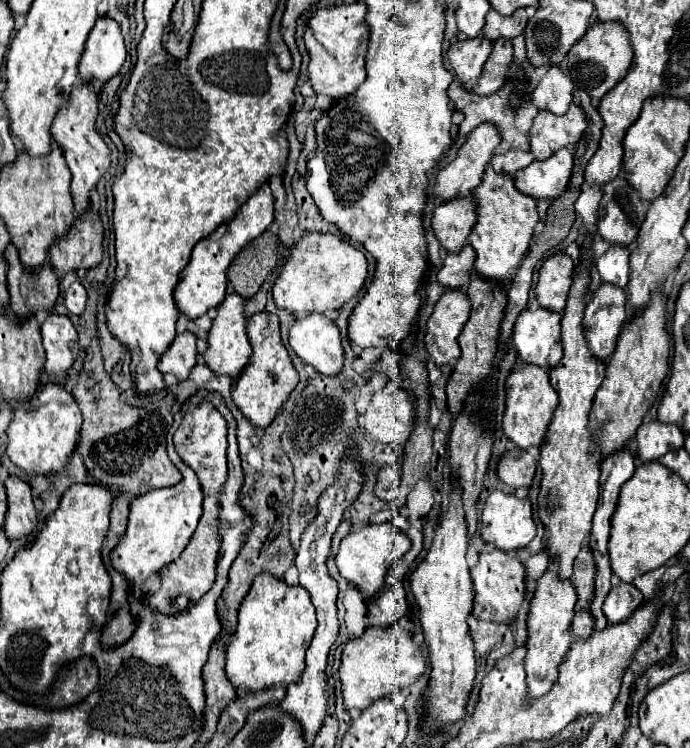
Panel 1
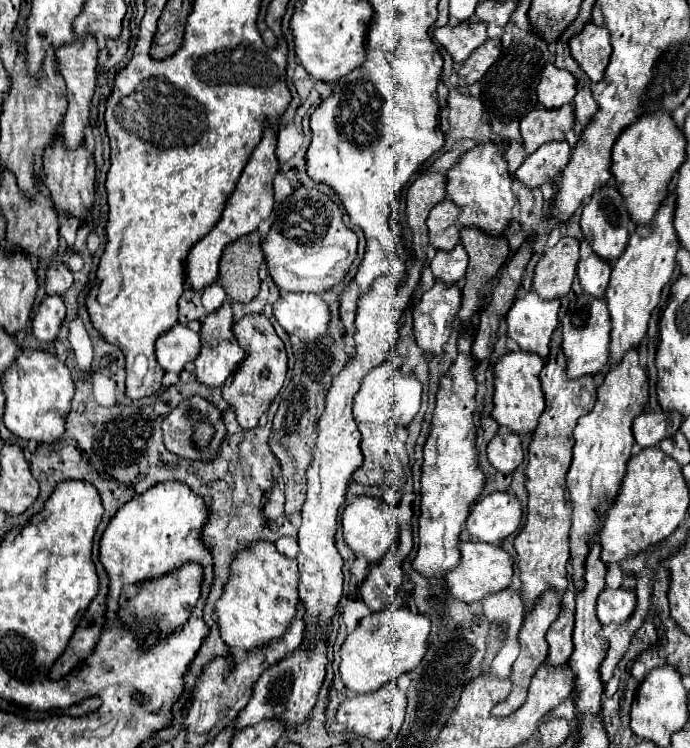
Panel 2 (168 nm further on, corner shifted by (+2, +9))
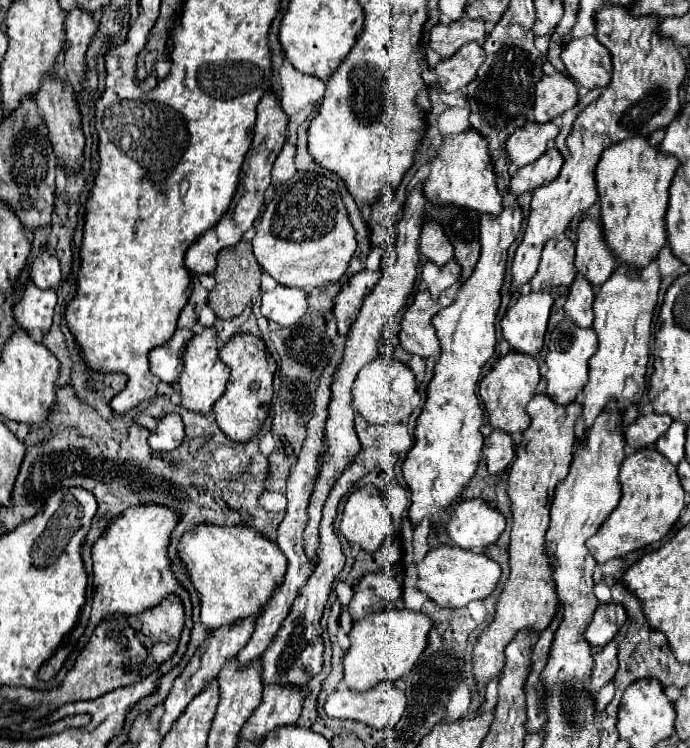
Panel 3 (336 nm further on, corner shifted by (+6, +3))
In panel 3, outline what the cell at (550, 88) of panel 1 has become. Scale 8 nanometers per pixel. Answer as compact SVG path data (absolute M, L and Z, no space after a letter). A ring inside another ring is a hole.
M564 74L542 76L536 84L536 102L534 102L534 118L538 122L550 122L556 116L564 114L578 102L578 90L572 78Z

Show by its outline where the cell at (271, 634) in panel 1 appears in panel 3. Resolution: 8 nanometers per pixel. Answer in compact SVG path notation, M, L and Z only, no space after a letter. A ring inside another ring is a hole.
M202 524L196 532L188 532L180 542L180 556L186 562L192 584L202 602L202 624L212 632L216 628L236 624L248 616L258 616L276 588L284 580L286 558L278 544L266 540L248 526L208 526Z

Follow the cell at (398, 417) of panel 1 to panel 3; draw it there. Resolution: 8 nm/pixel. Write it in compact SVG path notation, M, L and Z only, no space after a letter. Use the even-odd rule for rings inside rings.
M378 356L358 372L352 386L352 406L368 424L406 422L412 412L410 398L414 394L416 394L416 382L410 368L398 360L388 360Z

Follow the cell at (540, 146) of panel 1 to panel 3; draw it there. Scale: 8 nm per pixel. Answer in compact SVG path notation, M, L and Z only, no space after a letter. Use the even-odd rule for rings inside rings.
M526 122L506 142L506 150L510 154L512 164L522 168L522 166L538 160L548 148L554 146L558 132L560 132L560 128L554 122L548 122L548 124Z

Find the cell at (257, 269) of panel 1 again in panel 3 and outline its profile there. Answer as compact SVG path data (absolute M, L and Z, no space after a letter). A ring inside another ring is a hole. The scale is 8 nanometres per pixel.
M240 240L236 246L228 246L222 248L218 252L216 258L216 270L214 270L214 278L216 278L216 286L210 290L208 296L208 304L214 310L214 314L218 318L234 318L238 316L254 298L254 294L260 292L260 266L252 254L252 244L246 240Z

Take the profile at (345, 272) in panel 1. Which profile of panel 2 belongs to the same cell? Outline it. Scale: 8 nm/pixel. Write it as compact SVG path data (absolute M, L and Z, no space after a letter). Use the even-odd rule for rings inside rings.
M296 186L294 192L274 208L274 222L260 244L268 272L274 284L286 292L314 292L322 294L340 284L350 270L358 238L342 220L340 206L330 194L318 188Z

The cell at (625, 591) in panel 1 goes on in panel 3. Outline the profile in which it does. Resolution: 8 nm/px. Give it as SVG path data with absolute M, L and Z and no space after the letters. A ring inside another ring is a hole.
M616 602L600 604L584 636L594 646L606 646L624 624L626 624L626 610L622 604Z

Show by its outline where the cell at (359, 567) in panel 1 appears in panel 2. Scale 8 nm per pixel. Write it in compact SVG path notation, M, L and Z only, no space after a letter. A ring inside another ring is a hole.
M360 496L354 502L350 502L342 514L342 528L344 528L346 544L356 554L364 554L368 562L382 560L398 540L398 520L392 508L384 500L374 496Z

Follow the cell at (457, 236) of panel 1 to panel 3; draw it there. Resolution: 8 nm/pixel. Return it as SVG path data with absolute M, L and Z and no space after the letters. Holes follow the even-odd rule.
M428 220L422 224L420 252L434 264L446 264L454 258L454 248L440 224L436 224L436 220Z

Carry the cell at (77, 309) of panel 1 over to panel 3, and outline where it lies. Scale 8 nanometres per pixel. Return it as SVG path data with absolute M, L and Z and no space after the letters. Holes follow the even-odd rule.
M42 252L38 258L34 258L30 266L30 278L32 282L42 290L54 290L60 284L60 262L50 256L48 252Z

